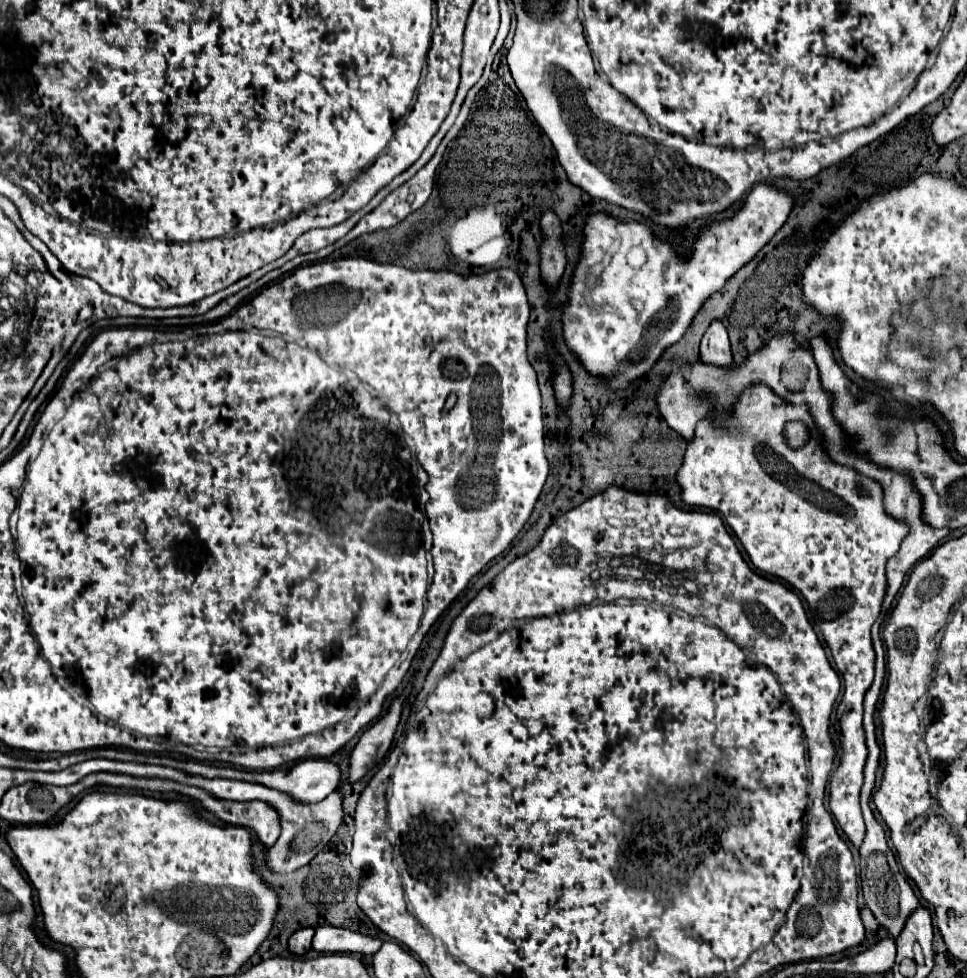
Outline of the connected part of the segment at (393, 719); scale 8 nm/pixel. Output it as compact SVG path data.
M404 695L398 697L388 713L368 731L362 733L358 745L354 747L354 751L350 753L350 769L348 769L348 783L356 783L360 781L368 769L372 769L376 763L380 763L384 759L384 755L390 749L390 743L394 739L394 731L402 713L402 703L404 703Z

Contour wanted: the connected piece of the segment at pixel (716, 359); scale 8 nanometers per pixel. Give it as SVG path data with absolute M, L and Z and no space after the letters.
M714 321L708 327L700 345L700 361L716 367L730 367L734 363L728 333L720 321Z

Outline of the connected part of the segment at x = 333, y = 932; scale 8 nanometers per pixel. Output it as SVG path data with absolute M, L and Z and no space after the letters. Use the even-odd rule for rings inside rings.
M318 927L312 939L312 949L318 953L358 953L374 955L380 949L382 941L360 935L340 927Z

